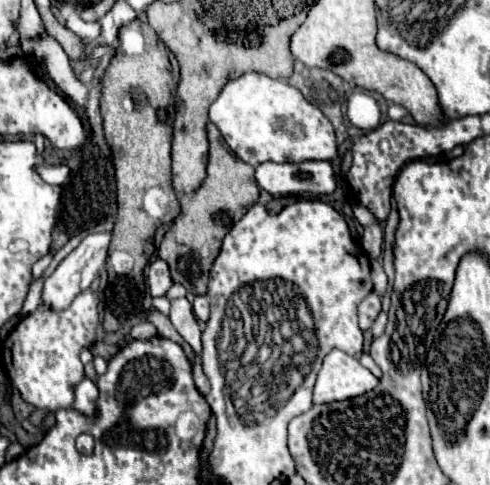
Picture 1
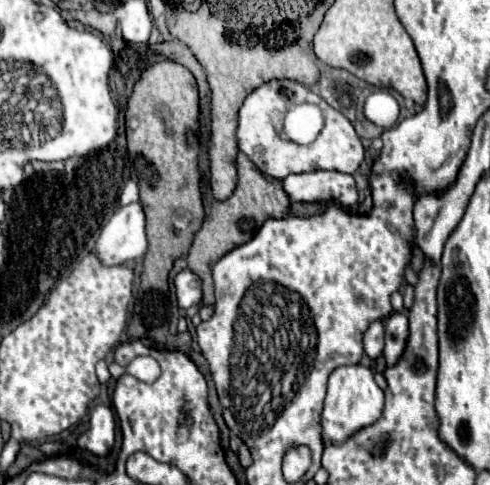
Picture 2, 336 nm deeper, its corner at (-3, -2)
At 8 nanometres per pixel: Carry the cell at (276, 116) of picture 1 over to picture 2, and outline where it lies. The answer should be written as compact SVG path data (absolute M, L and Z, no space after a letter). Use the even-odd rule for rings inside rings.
M293 80L265 82L245 98L239 110L237 146L263 174L277 180L311 170L353 174L365 156L353 124L307 86Z

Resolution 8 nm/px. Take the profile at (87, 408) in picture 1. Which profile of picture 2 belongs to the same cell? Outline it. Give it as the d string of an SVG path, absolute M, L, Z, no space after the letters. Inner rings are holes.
M95 406L91 410L91 420L89 420L89 428L85 434L79 436L79 446L87 448L89 452L103 456L109 452L109 448L115 442L115 418L113 418L113 410L109 406Z

